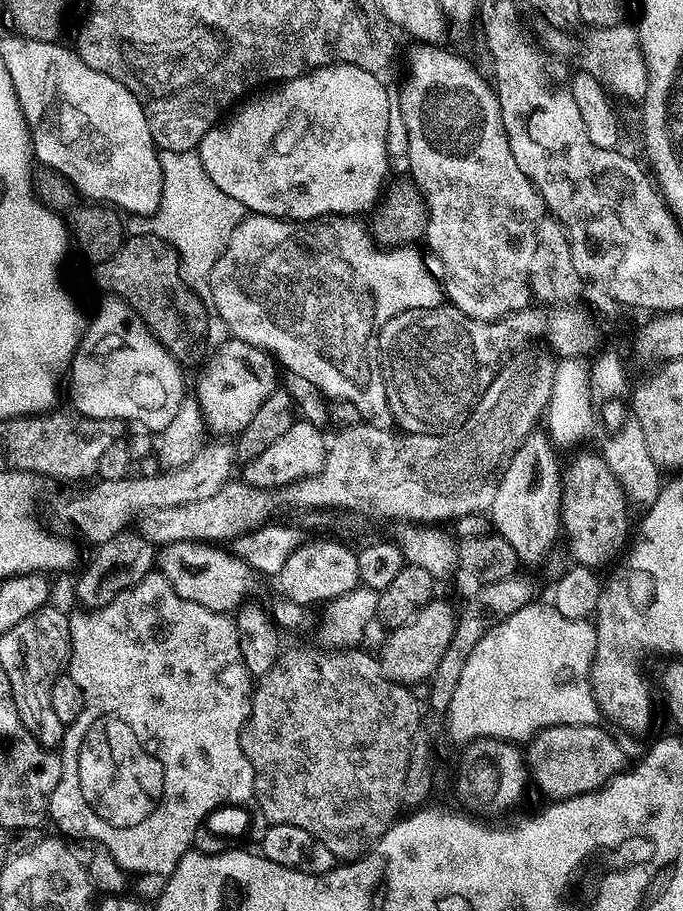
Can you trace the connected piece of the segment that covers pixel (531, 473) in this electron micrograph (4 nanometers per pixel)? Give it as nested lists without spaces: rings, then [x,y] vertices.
[[[533,431],[518,446],[518,450],[510,458],[500,476],[500,485],[494,494],[494,502],[490,509],[491,527],[495,535],[506,538],[510,546],[514,546],[514,554],[525,564],[532,564],[543,558],[556,540],[556,535],[562,532],[562,517],[560,515],[560,498],[562,495],[562,464],[556,461],[557,449],[543,431]]]

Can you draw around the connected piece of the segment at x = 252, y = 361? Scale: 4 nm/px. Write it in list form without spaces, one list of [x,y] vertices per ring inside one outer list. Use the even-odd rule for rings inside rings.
[[[228,338],[228,341],[205,359],[196,380],[195,399],[199,401],[200,413],[207,427],[217,432],[217,437],[232,438],[239,434],[258,406],[278,388],[278,370],[273,357],[263,348],[255,348],[245,340]]]

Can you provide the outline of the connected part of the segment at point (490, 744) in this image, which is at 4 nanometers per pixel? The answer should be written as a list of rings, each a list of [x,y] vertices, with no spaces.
[[[491,738],[473,740],[465,748],[468,749],[460,756],[460,773],[456,776],[456,792],[469,808],[465,809],[480,818],[510,811],[523,798],[528,786],[530,788],[525,753],[521,749],[519,752],[515,743]]]

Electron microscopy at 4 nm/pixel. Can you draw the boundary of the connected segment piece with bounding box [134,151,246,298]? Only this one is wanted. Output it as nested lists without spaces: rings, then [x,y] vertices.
[[[160,152],[162,166],[162,202],[151,216],[135,217],[137,229],[162,238],[170,246],[176,248],[180,255],[180,273],[188,282],[188,287],[198,293],[201,298],[210,297],[210,270],[214,262],[223,254],[228,245],[230,234],[234,234],[246,210],[242,202],[230,198],[230,194],[222,194],[214,182],[210,182],[210,174],[202,166],[199,155],[191,152]]]

